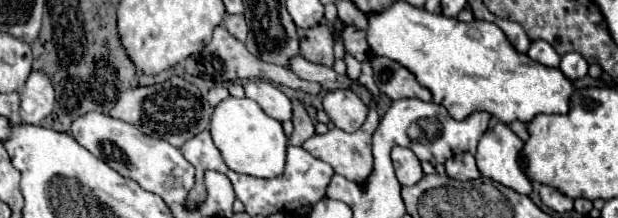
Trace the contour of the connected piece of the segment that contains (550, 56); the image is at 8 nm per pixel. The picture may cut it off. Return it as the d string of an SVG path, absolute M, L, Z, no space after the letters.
M533 41L527 55L547 67L557 67L561 63L561 55L547 41Z

